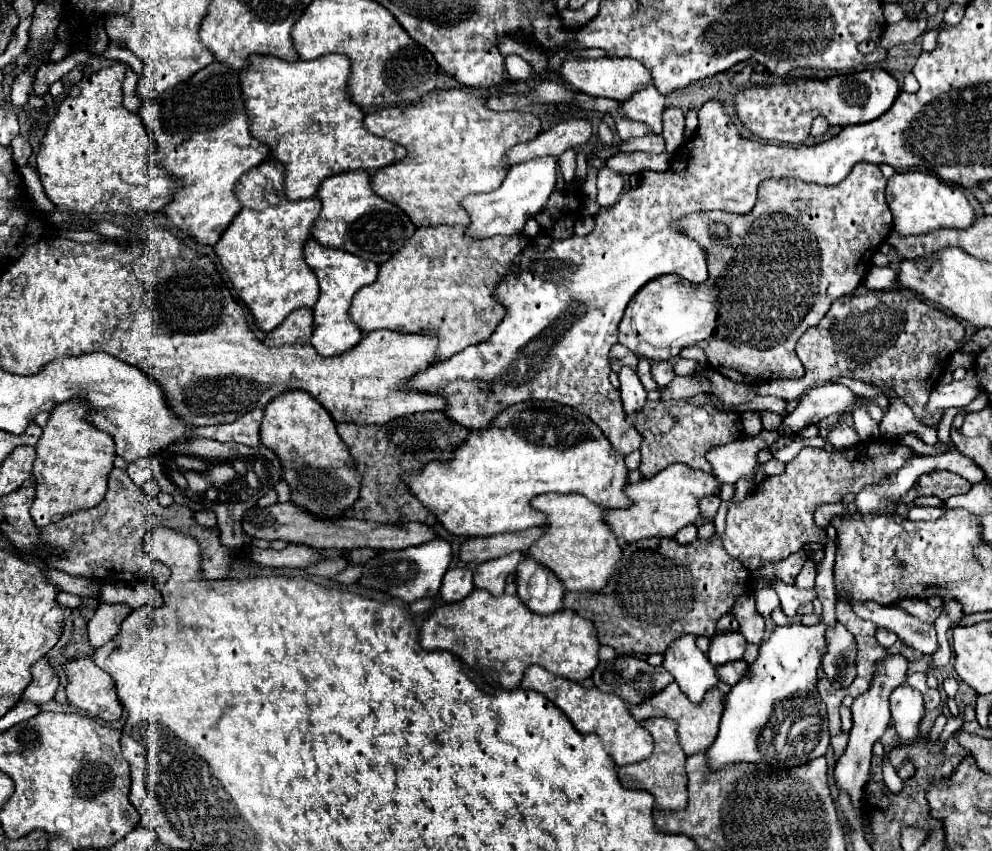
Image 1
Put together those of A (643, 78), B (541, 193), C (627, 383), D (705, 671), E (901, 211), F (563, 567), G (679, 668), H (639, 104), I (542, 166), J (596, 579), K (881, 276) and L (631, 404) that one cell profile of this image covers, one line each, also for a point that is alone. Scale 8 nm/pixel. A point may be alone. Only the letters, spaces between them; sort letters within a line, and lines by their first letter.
A
B I
C L
D G
E
F J
H
K

